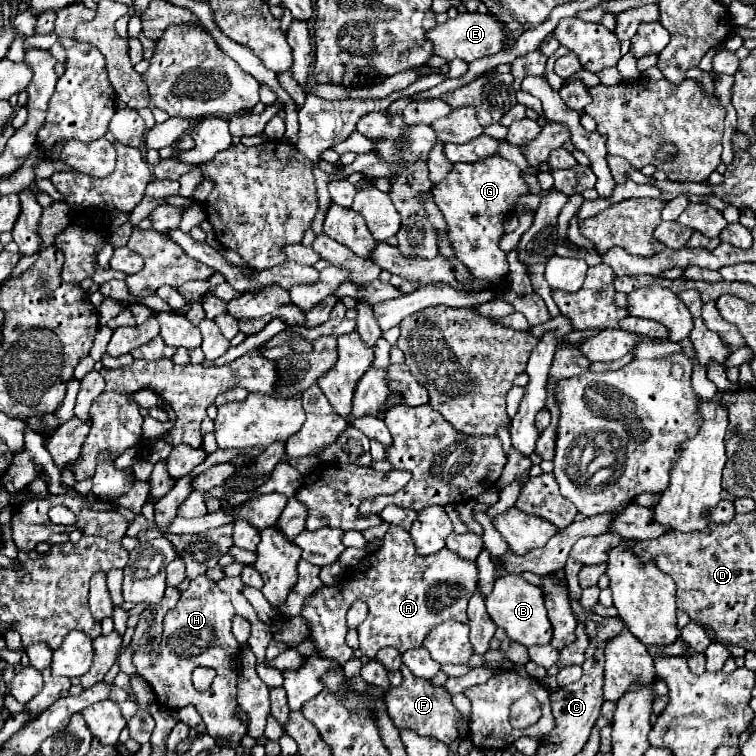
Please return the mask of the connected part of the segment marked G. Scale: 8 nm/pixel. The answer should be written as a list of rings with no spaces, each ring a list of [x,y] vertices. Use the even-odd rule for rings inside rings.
[[[502,156],[472,164],[454,164],[452,172],[434,188],[434,198],[446,218],[456,258],[466,264],[476,278],[492,282],[506,278],[509,264],[506,254],[498,248],[498,240],[502,236],[502,222],[514,212],[518,198],[524,194],[528,194],[528,184],[524,184],[522,172]]]

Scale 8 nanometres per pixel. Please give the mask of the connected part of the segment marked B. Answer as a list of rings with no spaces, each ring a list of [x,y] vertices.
[[[506,574],[506,576],[496,578],[494,590],[490,592],[490,596],[486,596],[486,608],[488,608],[488,614],[494,620],[494,624],[502,626],[510,640],[516,640],[516,642],[524,644],[526,648],[532,644],[550,644],[552,626],[546,616],[542,590],[538,586],[526,582],[522,576]]]

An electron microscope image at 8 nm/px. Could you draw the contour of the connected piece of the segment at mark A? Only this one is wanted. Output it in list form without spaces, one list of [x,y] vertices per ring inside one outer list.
[[[390,526],[384,536],[384,546],[366,558],[366,564],[358,568],[358,574],[346,582],[320,588],[304,606],[302,616],[308,622],[320,656],[332,658],[344,664],[353,657],[353,649],[346,643],[348,626],[346,615],[354,602],[361,600],[368,604],[368,618],[358,626],[360,650],[364,656],[374,658],[384,646],[394,646],[400,652],[420,648],[434,624],[456,620],[468,622],[466,606],[478,584],[478,568],[474,562],[462,560],[448,548],[442,548],[430,556],[418,556],[412,536]]]

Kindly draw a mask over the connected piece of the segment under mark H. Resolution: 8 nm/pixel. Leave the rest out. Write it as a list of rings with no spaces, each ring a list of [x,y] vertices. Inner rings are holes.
[[[198,576],[182,592],[176,608],[164,618],[164,634],[160,642],[160,652],[148,652],[140,648],[134,654],[134,664],[138,674],[152,686],[160,704],[170,710],[178,710],[186,704],[194,704],[200,712],[208,734],[212,738],[226,738],[230,742],[240,742],[246,736],[246,724],[236,714],[236,680],[238,680],[238,654],[240,644],[236,642],[230,622],[234,618],[234,606],[230,596],[224,594],[216,582],[206,576]],[[196,666],[208,666],[216,670],[216,678],[206,692],[196,692],[190,674]]]

